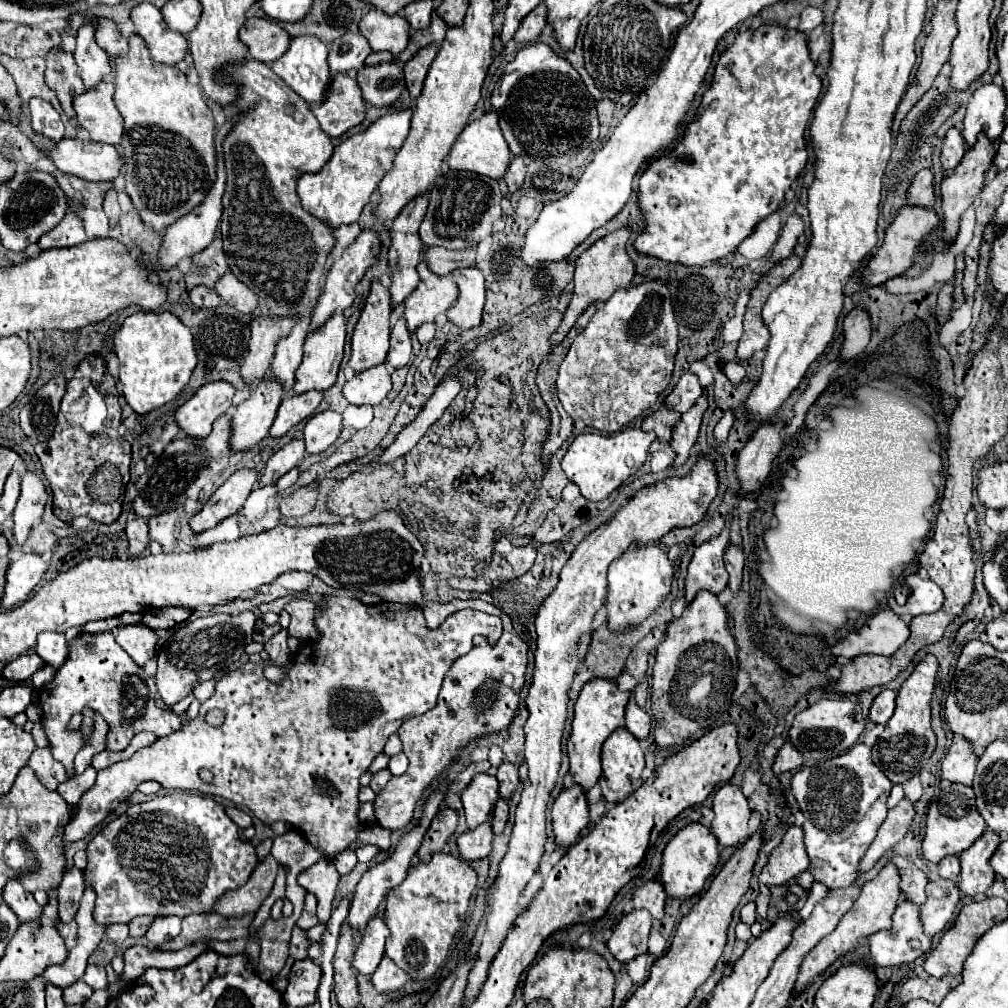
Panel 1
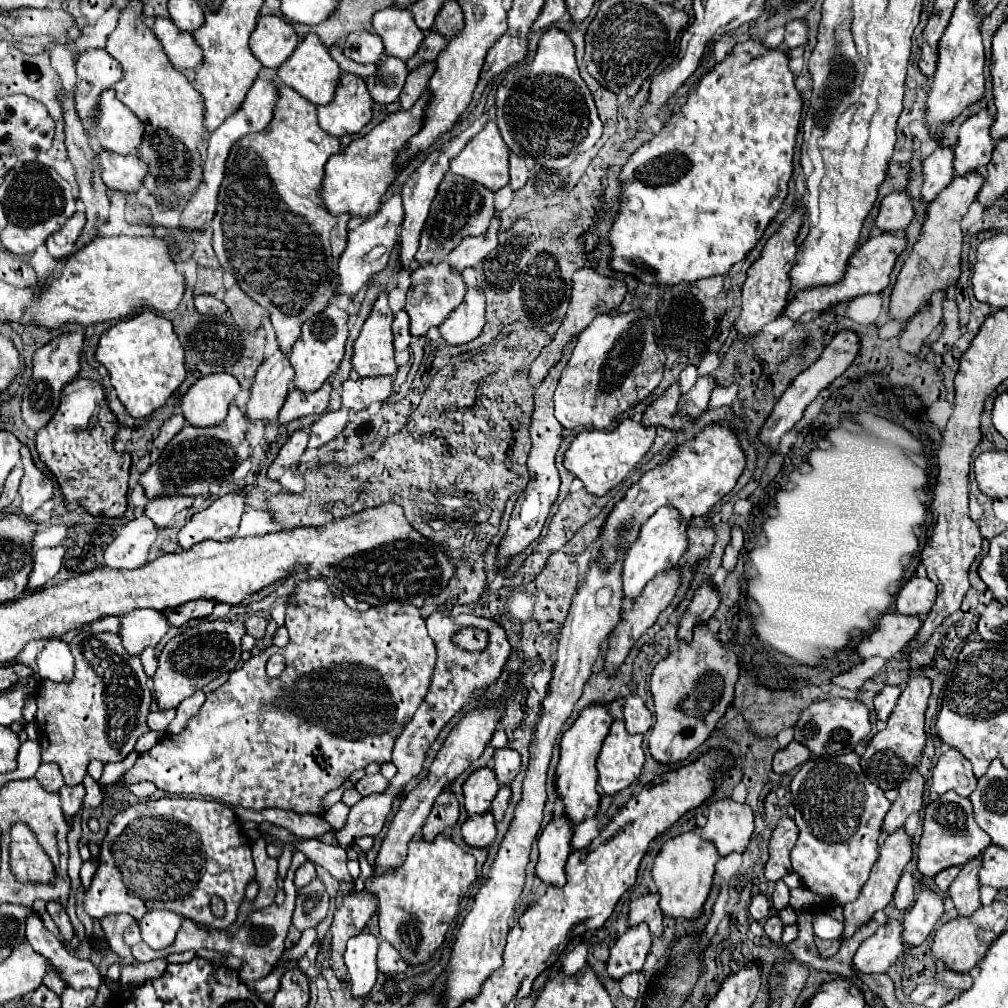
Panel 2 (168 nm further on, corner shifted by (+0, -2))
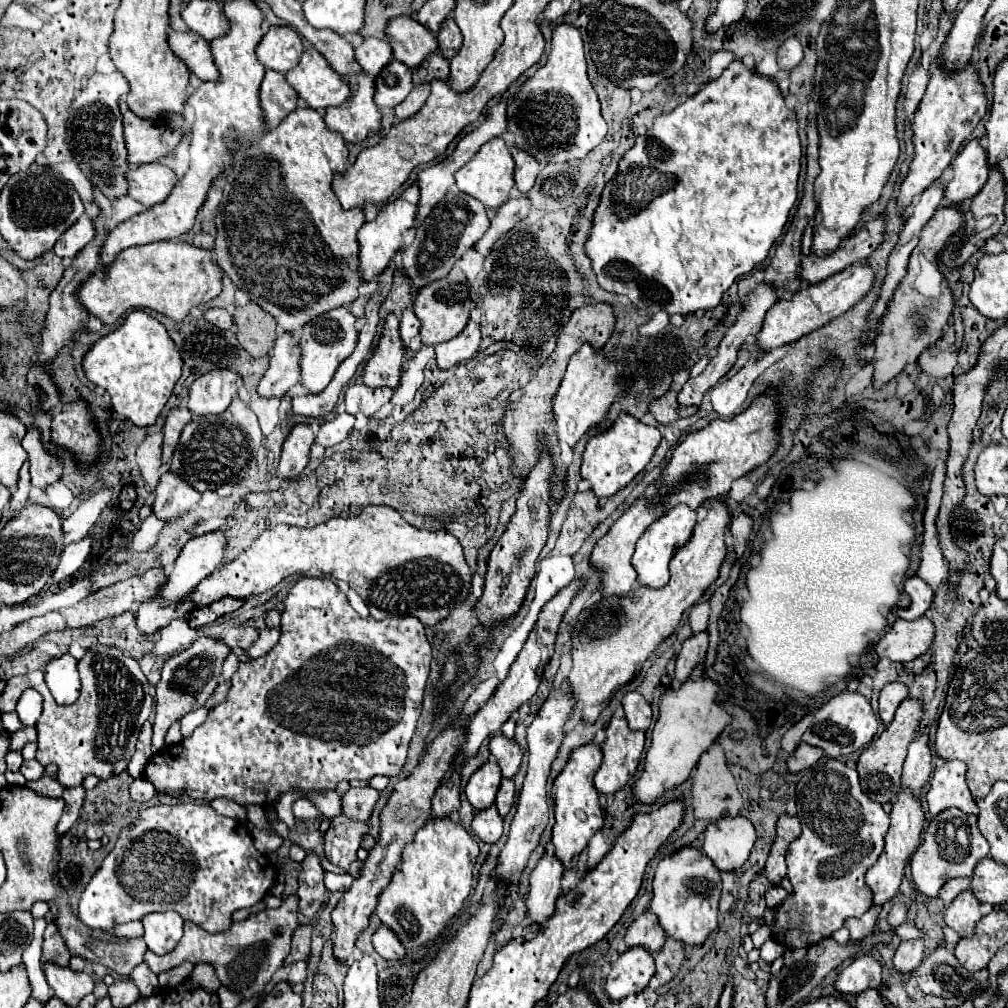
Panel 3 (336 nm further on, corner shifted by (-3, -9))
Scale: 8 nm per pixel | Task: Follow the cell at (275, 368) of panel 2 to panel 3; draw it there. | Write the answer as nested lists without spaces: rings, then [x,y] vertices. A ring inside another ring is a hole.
[[[280,332],[274,344],[274,354],[270,356],[270,368],[266,370],[262,382],[258,384],[258,394],[266,400],[282,398],[300,380],[300,346],[298,336],[290,332]]]

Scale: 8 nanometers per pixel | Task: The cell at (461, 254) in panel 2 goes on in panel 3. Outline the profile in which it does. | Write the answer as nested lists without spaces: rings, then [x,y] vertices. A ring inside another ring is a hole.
[[[524,194],[510,198],[504,206],[496,210],[496,216],[490,220],[488,232],[474,244],[474,250],[480,252],[482,256],[488,256],[492,252],[494,242],[500,240],[516,222],[524,220],[528,216],[528,210],[530,210],[530,200]]]

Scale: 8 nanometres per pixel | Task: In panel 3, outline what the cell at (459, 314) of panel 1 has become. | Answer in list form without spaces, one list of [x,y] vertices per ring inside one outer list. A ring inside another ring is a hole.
[[[468,322],[466,328],[452,340],[446,340],[444,344],[436,344],[436,362],[438,368],[446,370],[462,360],[470,360],[480,346],[480,324]]]

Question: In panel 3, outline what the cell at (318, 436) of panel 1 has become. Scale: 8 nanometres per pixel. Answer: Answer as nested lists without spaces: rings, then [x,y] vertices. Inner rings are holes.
[[[346,412],[336,414],[332,420],[328,420],[320,426],[320,432],[316,436],[316,444],[324,446],[324,448],[334,446],[350,434],[352,426],[354,426],[354,416],[352,414],[346,414]]]

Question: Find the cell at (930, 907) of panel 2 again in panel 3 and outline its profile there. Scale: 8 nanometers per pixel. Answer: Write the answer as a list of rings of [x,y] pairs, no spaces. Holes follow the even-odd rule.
[[[916,938],[916,940],[904,940],[900,942],[892,962],[896,970],[902,972],[912,972],[924,958],[924,940]]]

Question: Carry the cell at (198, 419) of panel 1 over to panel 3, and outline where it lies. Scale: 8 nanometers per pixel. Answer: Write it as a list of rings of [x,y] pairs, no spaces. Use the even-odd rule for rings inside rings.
[[[212,370],[206,376],[200,376],[190,386],[188,410],[196,416],[222,414],[234,400],[242,378],[232,370]]]

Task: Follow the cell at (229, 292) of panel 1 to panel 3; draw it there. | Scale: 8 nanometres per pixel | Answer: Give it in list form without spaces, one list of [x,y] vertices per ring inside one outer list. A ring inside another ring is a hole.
[[[248,302],[244,306],[234,308],[234,322],[238,326],[238,342],[250,356],[262,358],[270,352],[276,340],[274,316],[264,312],[258,304]]]

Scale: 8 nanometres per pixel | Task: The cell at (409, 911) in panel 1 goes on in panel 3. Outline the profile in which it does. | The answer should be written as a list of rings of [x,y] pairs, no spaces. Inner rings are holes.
[[[450,818],[430,820],[414,834],[414,840],[404,846],[392,882],[380,894],[380,902],[376,906],[378,918],[388,928],[380,926],[372,942],[374,950],[384,960],[400,962],[406,958],[406,950],[420,950],[444,932],[450,918],[462,910],[464,900],[472,890],[472,868],[476,864],[476,856],[476,840],[460,822],[452,822]]]

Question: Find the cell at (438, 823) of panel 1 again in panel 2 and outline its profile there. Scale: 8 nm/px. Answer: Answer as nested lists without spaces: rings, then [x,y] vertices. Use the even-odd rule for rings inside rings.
[[[443,789],[443,793],[437,797],[425,825],[423,825],[423,837],[425,839],[435,839],[435,835],[439,835],[445,827],[453,827],[457,823],[459,817],[459,803],[455,799],[455,795],[451,793],[451,789]]]

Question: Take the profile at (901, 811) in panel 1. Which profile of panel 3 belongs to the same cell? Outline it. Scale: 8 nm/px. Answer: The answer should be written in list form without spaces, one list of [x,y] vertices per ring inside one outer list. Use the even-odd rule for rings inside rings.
[[[920,732],[916,734],[914,742],[908,748],[908,758],[904,762],[902,772],[902,786],[908,792],[920,794],[932,774],[932,752],[928,748],[928,738]]]

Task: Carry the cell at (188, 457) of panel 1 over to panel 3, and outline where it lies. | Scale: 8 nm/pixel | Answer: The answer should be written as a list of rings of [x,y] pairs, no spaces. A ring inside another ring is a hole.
[[[234,398],[224,414],[218,416],[194,416],[180,436],[178,450],[170,460],[170,472],[178,472],[200,494],[216,486],[236,482],[246,468],[256,466],[256,452],[262,446],[262,432],[258,428],[256,414],[240,400]]]

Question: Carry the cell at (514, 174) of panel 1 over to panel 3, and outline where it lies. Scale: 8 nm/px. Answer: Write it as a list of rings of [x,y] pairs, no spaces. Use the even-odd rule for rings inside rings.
[[[512,148],[512,158],[514,158],[514,180],[516,180],[516,188],[520,192],[528,192],[532,186],[534,186],[534,180],[536,176],[540,174],[540,164],[526,152],[518,150],[518,148]]]

